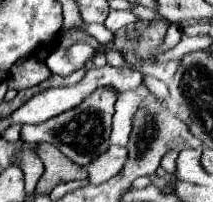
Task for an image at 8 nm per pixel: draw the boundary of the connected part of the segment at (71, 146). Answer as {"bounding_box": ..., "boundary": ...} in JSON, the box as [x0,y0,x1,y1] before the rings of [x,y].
{"bounding_box":[21,86,119,166],"boundary":[[[111,86],[97,88],[97,92],[91,92],[77,108],[71,108],[69,112],[63,112],[61,116],[49,118],[35,126],[23,126],[21,128],[21,140],[27,142],[51,142],[55,144],[67,158],[71,158],[75,164],[87,166],[91,160],[95,160],[99,154],[103,154],[109,148],[109,134],[111,134],[111,118],[113,118],[113,106],[119,92]]]}

